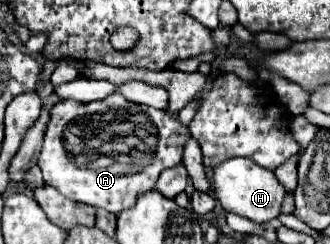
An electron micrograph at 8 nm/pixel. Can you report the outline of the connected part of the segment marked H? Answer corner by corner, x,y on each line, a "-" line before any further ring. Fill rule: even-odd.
231,158
229,162
219,164
213,172
213,190
215,198
227,212
235,212
257,224
277,218
281,214
281,204
287,194
271,170
257,166
249,158

